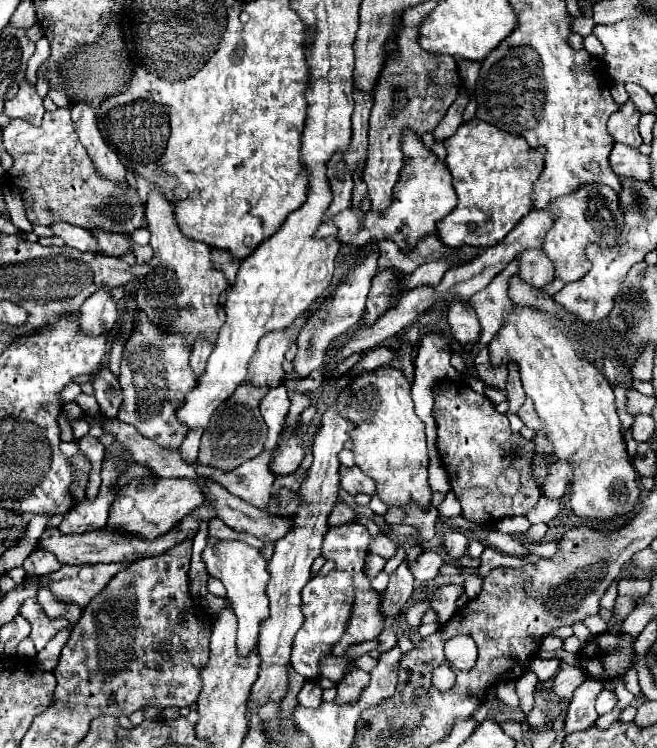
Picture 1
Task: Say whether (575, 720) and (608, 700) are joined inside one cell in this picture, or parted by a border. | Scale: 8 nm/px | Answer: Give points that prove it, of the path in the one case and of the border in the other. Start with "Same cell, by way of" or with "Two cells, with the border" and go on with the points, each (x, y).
Two cells, with the border (599, 715), (595, 709), (595, 701), (596, 696), (604, 689)

